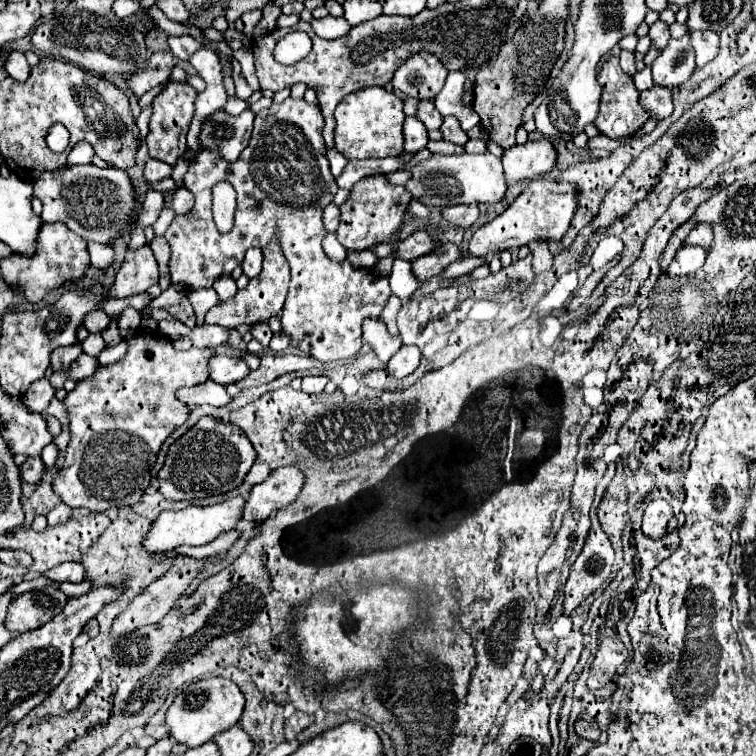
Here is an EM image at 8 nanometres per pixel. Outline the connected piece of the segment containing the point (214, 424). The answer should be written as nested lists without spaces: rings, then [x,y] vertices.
[[[204,416],[172,444],[166,462],[158,472],[160,494],[168,500],[198,500],[212,494],[232,492],[244,482],[254,460],[256,452],[238,426]]]

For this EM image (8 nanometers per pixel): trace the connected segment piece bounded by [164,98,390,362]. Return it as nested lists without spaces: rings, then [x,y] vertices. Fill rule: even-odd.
[[[286,98],[284,102],[272,102],[270,108],[260,110],[256,114],[250,144],[236,162],[226,164],[224,160],[220,160],[218,154],[200,150],[196,160],[190,164],[190,170],[184,174],[184,186],[194,194],[196,204],[188,214],[172,220],[164,238],[172,248],[172,256],[168,262],[172,284],[186,284],[190,288],[210,288],[216,278],[230,276],[232,270],[242,264],[244,254],[250,246],[266,248],[270,240],[278,236],[282,254],[286,256],[292,272],[290,290],[282,308],[282,330],[290,336],[292,348],[298,348],[314,356],[318,362],[334,362],[358,354],[362,346],[362,324],[366,318],[380,318],[380,312],[386,300],[390,298],[390,286],[388,278],[378,278],[368,268],[352,268],[348,262],[346,270],[344,262],[332,262],[322,248],[322,240],[326,236],[326,230],[322,226],[322,210],[334,200],[334,194],[338,190],[336,180],[330,174],[326,148],[322,140],[322,128],[324,118],[318,104],[308,104],[304,98],[302,100]],[[220,180],[228,180],[238,194],[234,226],[228,234],[218,232],[210,212],[212,208],[210,190]]]

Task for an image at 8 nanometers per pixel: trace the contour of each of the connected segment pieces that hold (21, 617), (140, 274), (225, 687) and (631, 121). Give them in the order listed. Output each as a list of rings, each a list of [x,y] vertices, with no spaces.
[[[56,588],[30,590],[12,600],[6,616],[6,628],[12,632],[36,630],[52,620],[68,602],[68,596]]]
[[[150,246],[138,250],[128,250],[122,268],[118,270],[116,284],[110,294],[114,298],[126,298],[134,292],[144,293],[150,286],[158,283],[158,266],[152,256]]]
[[[206,678],[190,684],[184,692],[174,698],[174,704],[166,712],[166,724],[170,734],[186,744],[188,748],[202,746],[204,742],[212,740],[216,734],[232,728],[244,710],[244,694],[232,680],[226,678]]]
[[[610,58],[608,62],[602,64],[602,70],[598,74],[598,82],[602,86],[602,98],[600,98],[600,114],[594,120],[594,126],[608,138],[620,140],[634,136],[650,118],[646,108],[640,104],[640,90],[634,86],[634,80],[622,72],[618,58]]]

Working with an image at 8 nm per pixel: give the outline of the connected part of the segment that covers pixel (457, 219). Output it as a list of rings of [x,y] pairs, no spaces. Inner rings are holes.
[[[450,206],[444,208],[442,214],[448,220],[448,224],[470,228],[478,218],[478,206]]]

